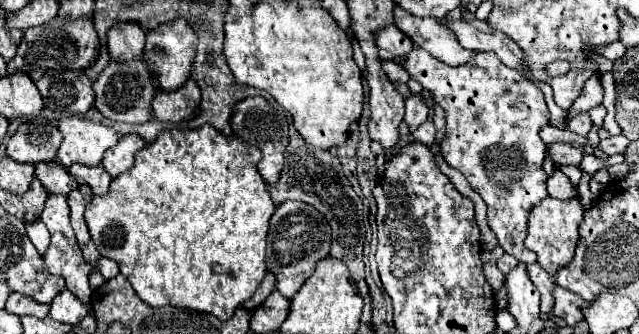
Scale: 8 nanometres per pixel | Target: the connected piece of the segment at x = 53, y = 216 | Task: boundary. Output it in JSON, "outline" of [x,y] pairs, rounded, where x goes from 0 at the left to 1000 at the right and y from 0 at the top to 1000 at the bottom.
{"outline":[[[77,581],[74,605],[70,605],[70,623],[67,623],[67,641],[64,641],[64,665],[74,677],[77,701],[80,701],[80,731],[74,743],[74,754],[67,760],[67,784],[74,796],[74,808],[80,820],[92,820],[99,826],[99,838],[105,844],[105,862],[117,880],[124,880],[127,898],[139,904],[139,886],[142,886],[142,862],[139,862],[139,820],[142,820],[142,790],[133,784],[130,760],[127,760],[127,743],[117,719],[117,695],[108,671],[108,611],[105,611],[105,593],[102,587],[86,587],[86,581]]]}

